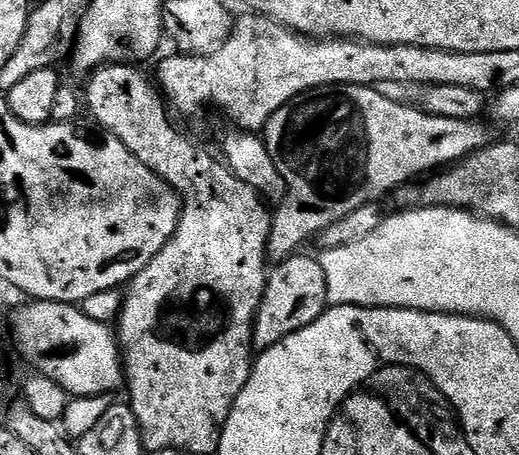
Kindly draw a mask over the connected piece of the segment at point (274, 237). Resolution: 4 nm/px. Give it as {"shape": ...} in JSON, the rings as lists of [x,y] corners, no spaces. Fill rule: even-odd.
{"shape":[[[323,85],[320,89],[299,93],[268,120],[262,138],[283,188],[288,188],[288,198],[281,203],[280,210],[275,210],[268,236],[268,252],[273,258],[293,256],[299,245],[306,244],[311,237],[312,240],[319,238],[324,229],[346,219],[363,205],[379,202],[379,197],[394,192],[399,185],[423,173],[431,174],[441,167],[451,166],[497,140],[491,129],[493,126],[483,125],[483,120],[435,117],[425,113],[423,108],[411,109],[400,101],[391,101],[384,93],[387,92],[371,85]]]}

